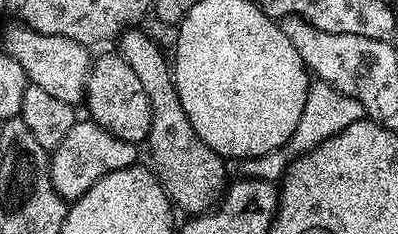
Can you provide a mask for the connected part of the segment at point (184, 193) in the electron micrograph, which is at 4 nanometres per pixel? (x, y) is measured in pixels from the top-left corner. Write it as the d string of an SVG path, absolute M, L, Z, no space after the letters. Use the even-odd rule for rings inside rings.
M131 26L117 37L116 48L117 55L124 58L124 62L128 62L128 66L132 66L132 70L136 70L136 78L140 78L140 82L144 85L144 94L148 94L148 102L152 110L152 126L148 137L148 145L150 144L150 156L154 159L152 163L152 171L158 178L158 183L162 185L166 195L169 196L171 205L180 207L186 211L186 214L197 214L200 212L208 212L215 204L218 203L224 189L227 187L226 180L226 164L227 161L223 157L217 156L215 152L207 146L200 138L200 134L196 134L196 130L192 130L192 122L188 122L188 114L184 114L182 103L178 97L178 91L174 85L174 77L172 75L172 64L164 53L158 49L158 44L150 36L145 36L141 32L141 27Z

